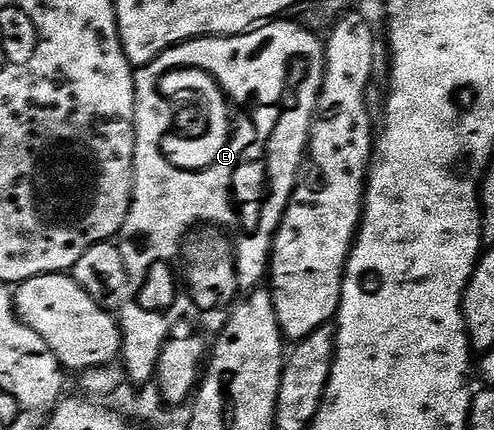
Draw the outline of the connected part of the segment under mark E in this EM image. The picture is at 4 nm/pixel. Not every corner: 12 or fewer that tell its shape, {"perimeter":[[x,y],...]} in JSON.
{"perimeter":[[269,20],[135,71],[129,383],[265,281],[324,48]]}

